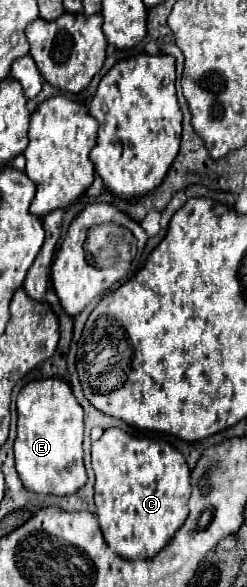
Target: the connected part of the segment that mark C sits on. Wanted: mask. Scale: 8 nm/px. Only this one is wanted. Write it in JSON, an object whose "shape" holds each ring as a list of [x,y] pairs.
{"shape":[[[107,428],[103,436],[93,442],[91,462],[95,470],[95,506],[97,506],[97,518],[103,530],[103,536],[109,544],[109,548],[123,556],[123,558],[153,558],[163,550],[175,532],[183,526],[183,522],[189,516],[187,500],[191,496],[191,484],[189,484],[189,466],[185,462],[185,456],[175,450],[165,440],[151,440],[151,438],[135,438],[127,434],[121,428]]]}

